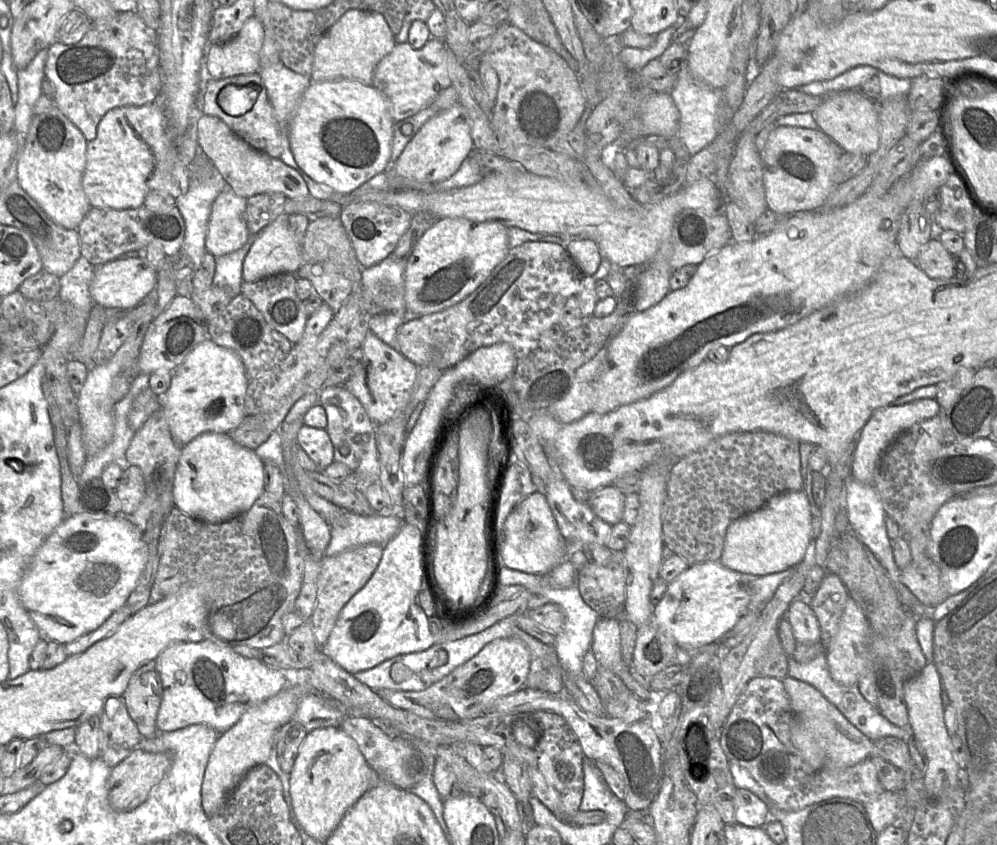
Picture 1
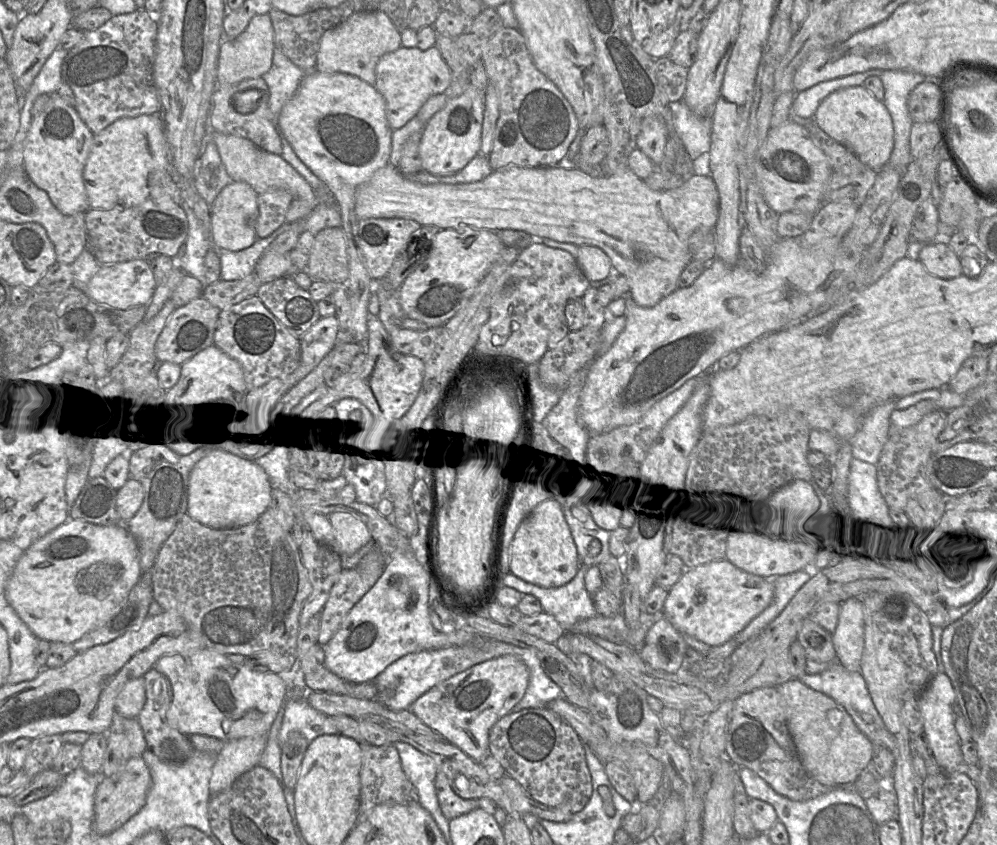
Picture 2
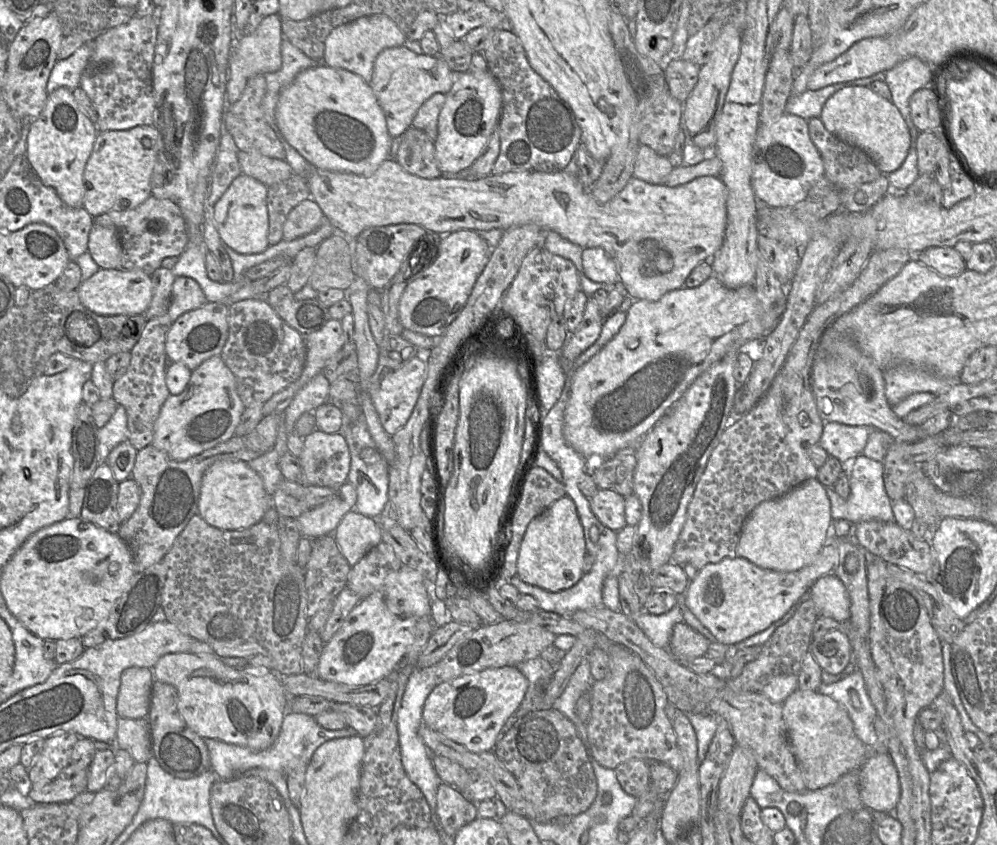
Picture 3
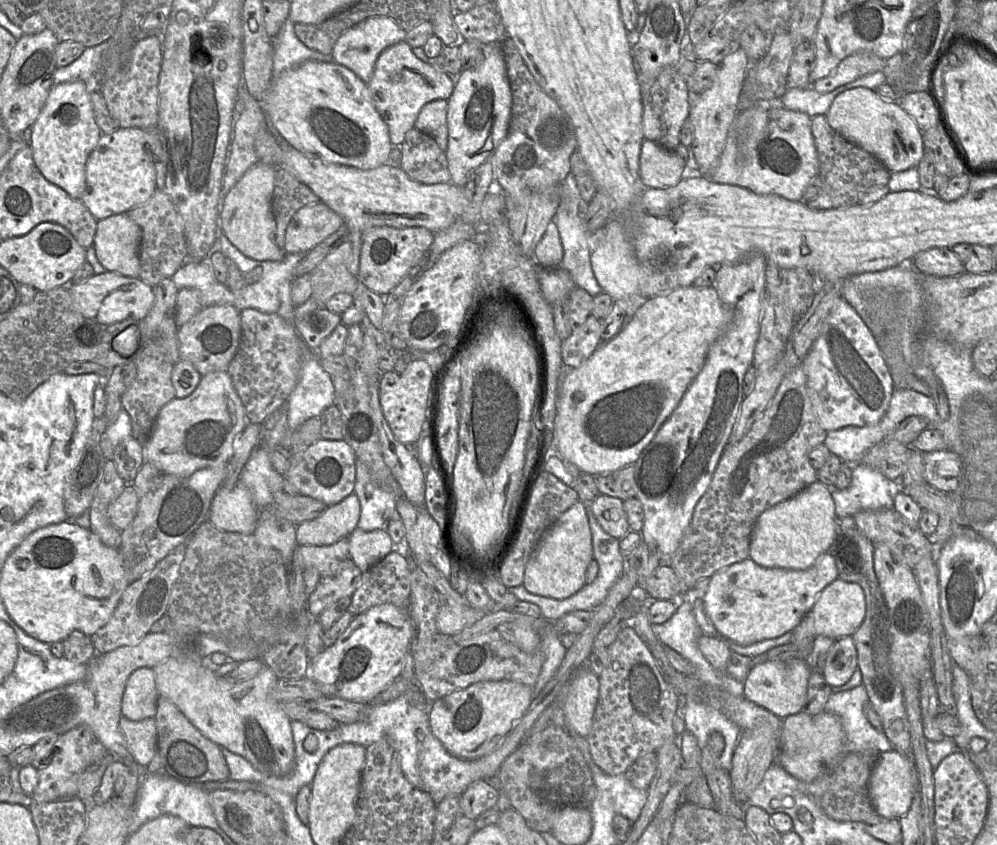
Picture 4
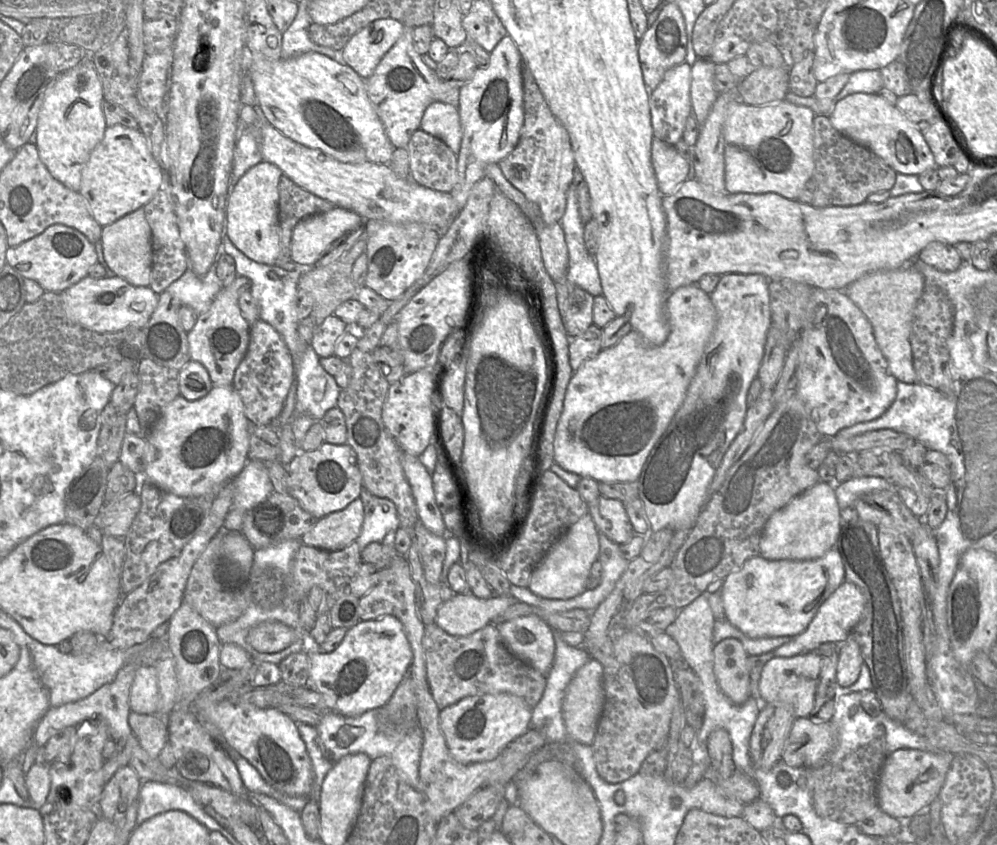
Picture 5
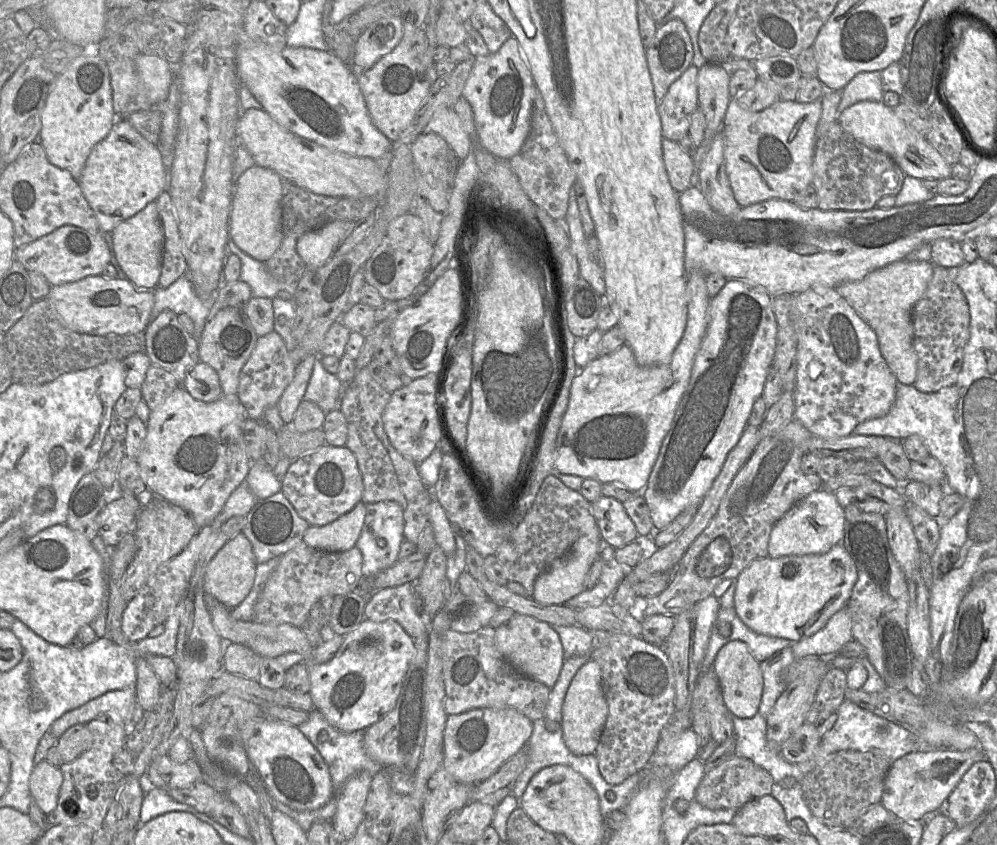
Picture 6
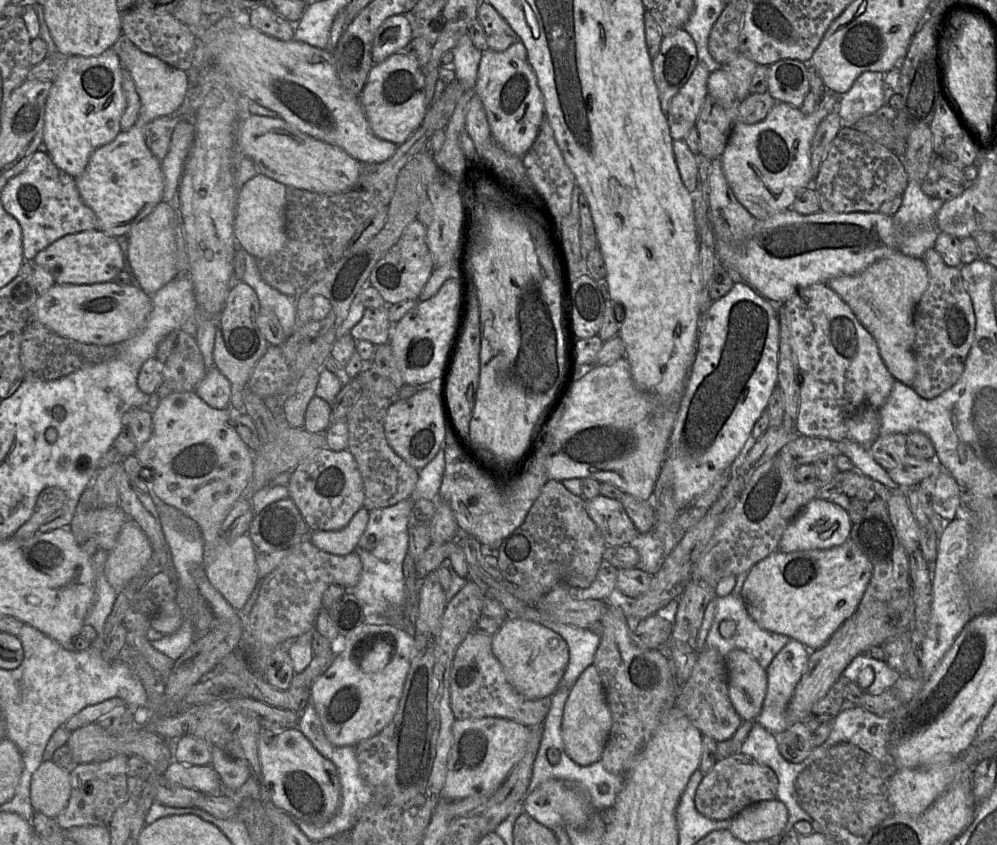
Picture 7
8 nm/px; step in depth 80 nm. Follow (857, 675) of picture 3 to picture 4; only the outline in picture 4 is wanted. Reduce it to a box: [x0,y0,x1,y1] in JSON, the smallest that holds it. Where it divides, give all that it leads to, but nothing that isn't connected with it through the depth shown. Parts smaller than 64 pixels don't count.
[826,684,893,752]

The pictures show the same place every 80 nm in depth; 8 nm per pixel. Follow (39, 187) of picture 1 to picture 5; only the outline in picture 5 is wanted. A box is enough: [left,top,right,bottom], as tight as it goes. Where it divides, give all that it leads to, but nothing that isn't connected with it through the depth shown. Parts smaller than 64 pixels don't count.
[36,56,107,191]

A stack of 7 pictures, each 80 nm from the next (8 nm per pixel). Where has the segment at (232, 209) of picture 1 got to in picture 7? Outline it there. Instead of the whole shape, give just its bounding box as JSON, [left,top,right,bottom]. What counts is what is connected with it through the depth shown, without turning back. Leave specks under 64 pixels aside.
[234,173,286,259]

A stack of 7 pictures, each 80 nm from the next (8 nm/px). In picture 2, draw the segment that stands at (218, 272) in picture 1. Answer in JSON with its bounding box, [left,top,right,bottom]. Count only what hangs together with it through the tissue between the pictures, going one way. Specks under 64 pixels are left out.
[219,224,284,280]

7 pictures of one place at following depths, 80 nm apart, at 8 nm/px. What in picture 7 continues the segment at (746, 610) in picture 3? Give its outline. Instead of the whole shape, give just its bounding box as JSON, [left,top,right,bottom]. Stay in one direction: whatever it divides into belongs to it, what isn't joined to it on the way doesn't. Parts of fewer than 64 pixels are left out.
[740,540,872,650]

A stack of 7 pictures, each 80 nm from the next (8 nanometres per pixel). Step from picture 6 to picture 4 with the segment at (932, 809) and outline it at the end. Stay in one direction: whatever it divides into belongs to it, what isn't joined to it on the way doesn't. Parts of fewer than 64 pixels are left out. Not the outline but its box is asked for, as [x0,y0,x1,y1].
[868,750,916,818]

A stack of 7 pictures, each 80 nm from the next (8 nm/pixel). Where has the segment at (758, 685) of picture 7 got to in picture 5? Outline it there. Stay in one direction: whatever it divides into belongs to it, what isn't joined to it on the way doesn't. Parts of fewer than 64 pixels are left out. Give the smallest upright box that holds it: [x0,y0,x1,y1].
[712,638,752,703]

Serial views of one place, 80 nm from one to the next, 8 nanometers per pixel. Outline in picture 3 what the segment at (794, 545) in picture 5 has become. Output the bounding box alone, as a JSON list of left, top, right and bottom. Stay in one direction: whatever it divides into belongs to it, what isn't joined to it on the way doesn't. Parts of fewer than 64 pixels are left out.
[736,478,833,572]

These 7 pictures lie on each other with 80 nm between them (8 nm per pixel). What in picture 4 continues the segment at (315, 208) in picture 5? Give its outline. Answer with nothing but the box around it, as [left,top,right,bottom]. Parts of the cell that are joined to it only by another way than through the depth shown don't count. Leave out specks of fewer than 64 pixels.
[272,168,320,249]

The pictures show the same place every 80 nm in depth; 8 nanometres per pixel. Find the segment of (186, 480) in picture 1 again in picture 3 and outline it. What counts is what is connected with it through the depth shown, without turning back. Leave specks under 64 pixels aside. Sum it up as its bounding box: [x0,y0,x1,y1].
[198,460,272,530]

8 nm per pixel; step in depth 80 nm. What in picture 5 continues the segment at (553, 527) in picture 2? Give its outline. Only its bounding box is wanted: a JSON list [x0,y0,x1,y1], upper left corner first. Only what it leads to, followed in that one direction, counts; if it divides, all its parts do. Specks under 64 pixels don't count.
[528,512,599,599]

